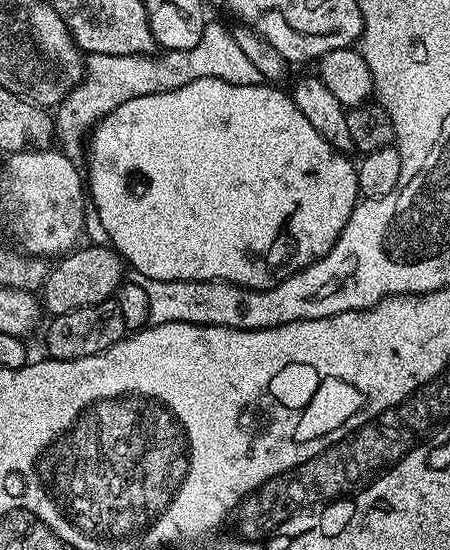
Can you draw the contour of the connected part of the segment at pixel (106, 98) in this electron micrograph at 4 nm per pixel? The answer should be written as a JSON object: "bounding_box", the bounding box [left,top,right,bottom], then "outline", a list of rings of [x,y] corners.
{"bounding_box":[54,21,264,152],"outline":[[[209,21],[198,44],[185,51],[167,51],[168,58],[138,54],[88,54],[86,77],[54,110],[54,130],[65,151],[73,152],[80,146],[80,137],[87,135],[97,122],[108,117],[114,108],[138,96],[150,96],[182,88],[199,78],[217,78],[231,86],[258,86],[264,82],[262,72],[234,40],[231,29],[220,22]]]}

